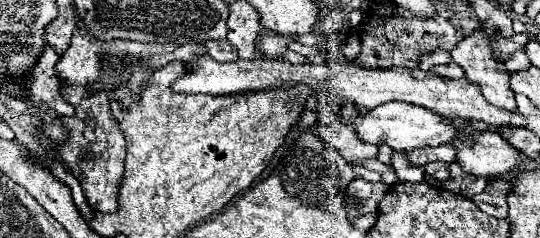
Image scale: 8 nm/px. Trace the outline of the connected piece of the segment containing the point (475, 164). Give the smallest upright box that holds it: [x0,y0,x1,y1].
[449,119,519,177]

